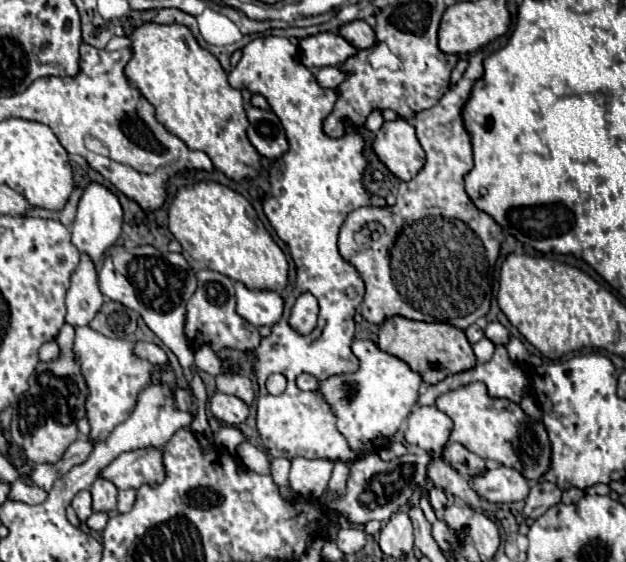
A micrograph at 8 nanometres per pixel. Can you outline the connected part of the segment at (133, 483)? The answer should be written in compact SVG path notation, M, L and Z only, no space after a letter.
M135 450L121 454L107 464L99 476L111 480L117 488L139 488L143 484L157 486L163 482L161 450Z

